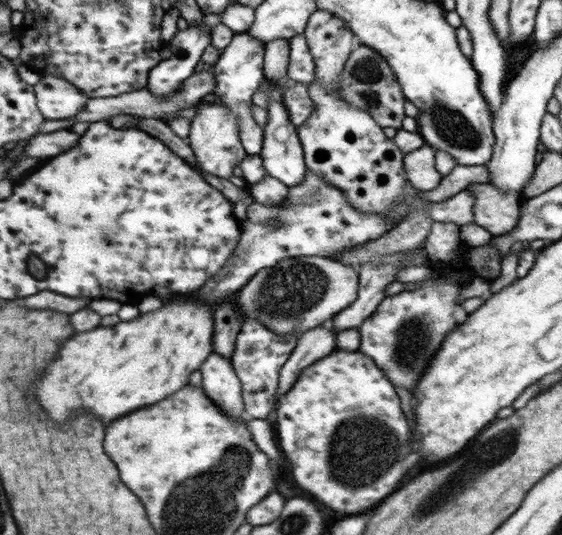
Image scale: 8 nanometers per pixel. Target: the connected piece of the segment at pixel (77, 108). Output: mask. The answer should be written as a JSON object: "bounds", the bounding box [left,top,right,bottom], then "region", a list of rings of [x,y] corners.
{"bounds":[36,75,91,119],"region":[[[44,75],[36,85],[36,91],[39,94],[40,109],[47,119],[71,119],[86,108],[86,103],[91,99],[78,85],[69,85],[48,75]]]}

